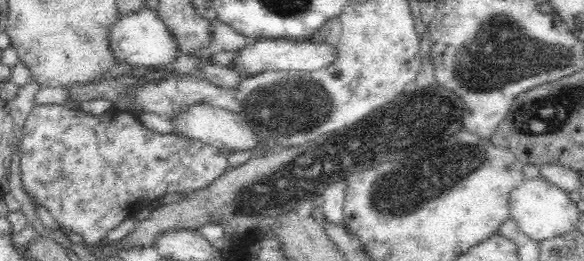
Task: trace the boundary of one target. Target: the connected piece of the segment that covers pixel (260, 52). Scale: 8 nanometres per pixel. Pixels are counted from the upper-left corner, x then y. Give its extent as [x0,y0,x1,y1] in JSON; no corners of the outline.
[229,38,337,74]

